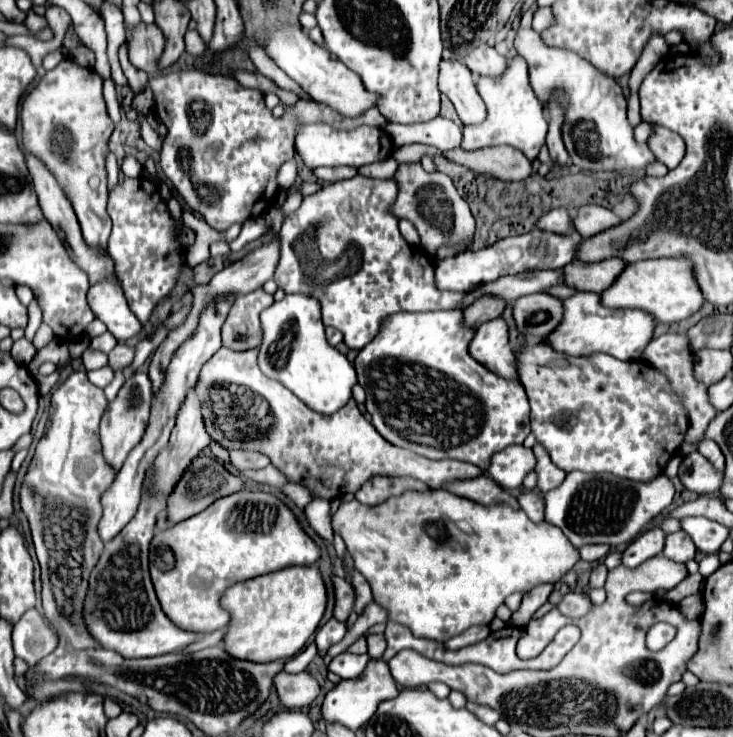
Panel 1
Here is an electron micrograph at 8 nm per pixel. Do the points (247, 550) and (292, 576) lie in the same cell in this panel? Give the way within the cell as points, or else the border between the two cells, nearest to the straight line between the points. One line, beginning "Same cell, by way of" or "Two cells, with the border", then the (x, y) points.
Two cells, with the border (231, 587), (236, 583), (247, 581), (260, 575), (266, 575), (266, 573), (278, 571), (278, 569), (283, 569), (290, 565), (312, 566), (314, 564)

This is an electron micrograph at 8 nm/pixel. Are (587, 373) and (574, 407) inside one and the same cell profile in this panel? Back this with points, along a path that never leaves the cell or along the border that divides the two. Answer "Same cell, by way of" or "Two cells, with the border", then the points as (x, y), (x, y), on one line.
Same cell, by way of (594, 381)

